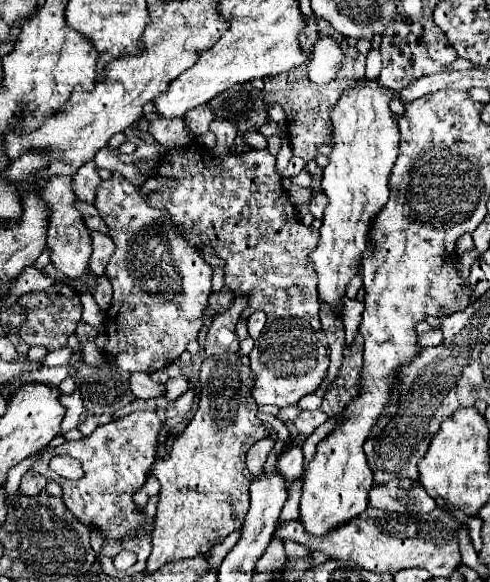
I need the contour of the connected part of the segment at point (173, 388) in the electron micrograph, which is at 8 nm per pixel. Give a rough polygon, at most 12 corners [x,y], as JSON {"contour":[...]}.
{"contour":[[188,377],[166,381],[166,399],[176,401],[186,393]]}

